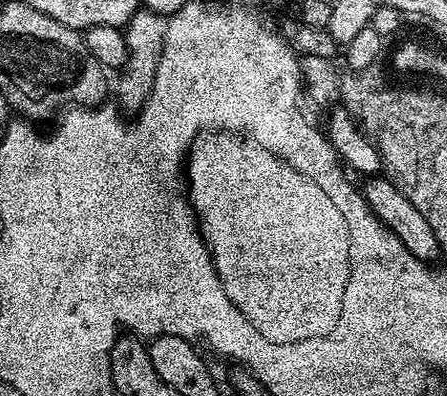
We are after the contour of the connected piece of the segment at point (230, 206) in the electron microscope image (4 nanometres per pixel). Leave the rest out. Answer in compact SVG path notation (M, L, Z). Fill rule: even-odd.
M207 132L193 154L193 192L197 202L209 198L209 190L217 190L213 198L225 198L225 202L201 202L205 206L205 234L215 272L219 272L233 294L245 294L245 302L237 302L237 306L261 326L261 334L269 334L277 342L325 334L337 322L337 310L341 310L345 222L337 218L333 202L305 174L252 139L240 138L231 132Z

